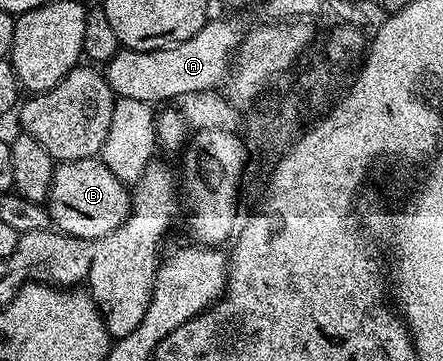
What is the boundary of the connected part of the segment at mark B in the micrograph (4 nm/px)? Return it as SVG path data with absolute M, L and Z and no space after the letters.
M91 156L57 163L46 207L52 215L53 225L65 236L98 242L126 222L132 209L132 197L129 185L114 178L110 166L106 166L103 160Z

